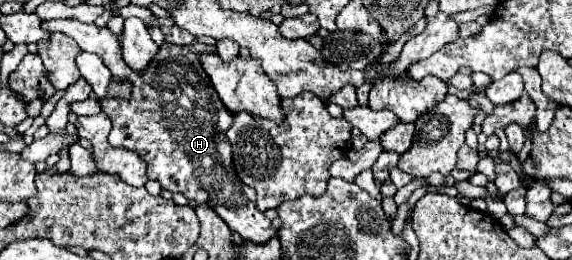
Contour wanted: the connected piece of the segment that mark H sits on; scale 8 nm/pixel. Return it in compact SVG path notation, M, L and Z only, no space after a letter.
M76 19L44 21L42 27L50 33L60 31L72 37L82 51L98 53L112 71L114 81L130 81L130 99L100 99L102 111L112 121L108 137L112 147L136 151L148 165L148 177L160 181L162 189L184 193L192 203L210 205L246 241L266 243L276 235L270 221L256 207L254 189L244 185L234 169L232 145L226 137L226 131L232 127L232 113L222 105L200 63L200 55L216 53L216 47L202 43L184 47L164 41L148 67L134 71L122 57L118 37L106 27L100 29L94 23L80 23Z

